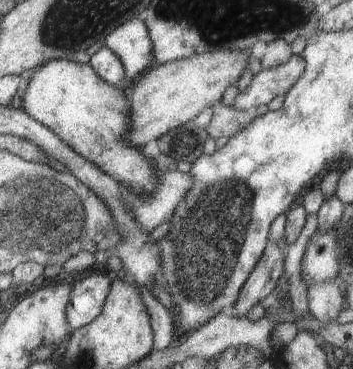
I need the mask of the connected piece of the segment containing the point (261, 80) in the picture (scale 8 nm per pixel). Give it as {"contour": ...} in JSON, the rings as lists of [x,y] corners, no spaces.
{"contour":[[[292,54],[284,65],[277,65],[270,69],[262,69],[252,74],[250,84],[243,91],[238,91],[232,106],[240,111],[253,112],[256,107],[267,104],[276,95],[286,94],[300,79],[304,71],[302,56]]]}

